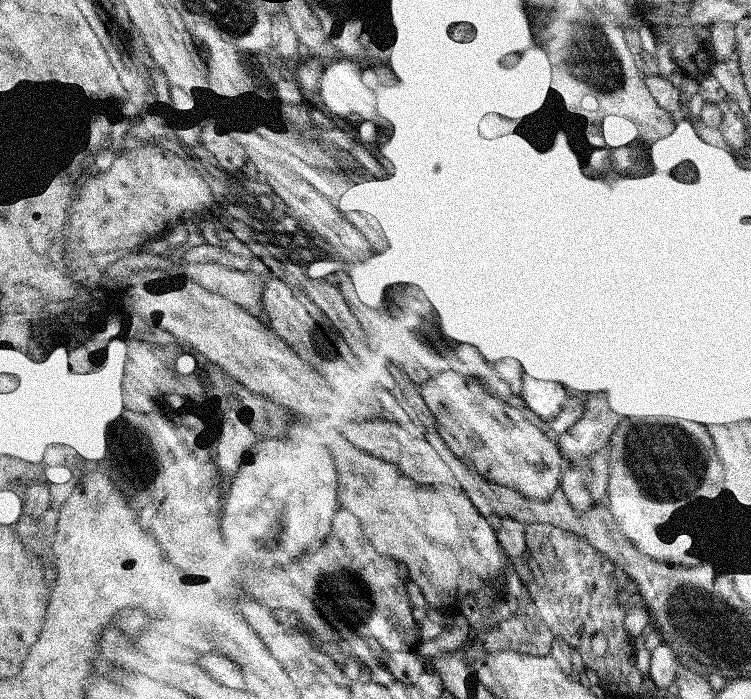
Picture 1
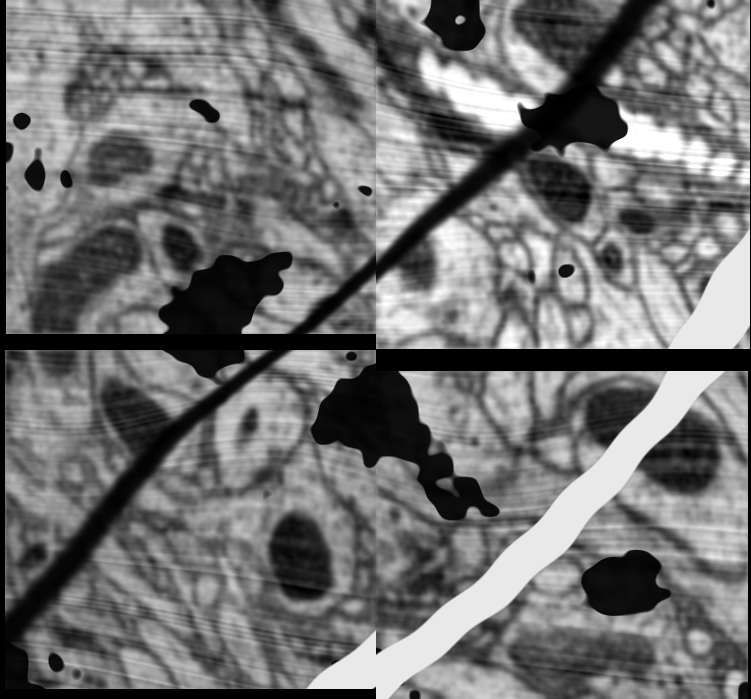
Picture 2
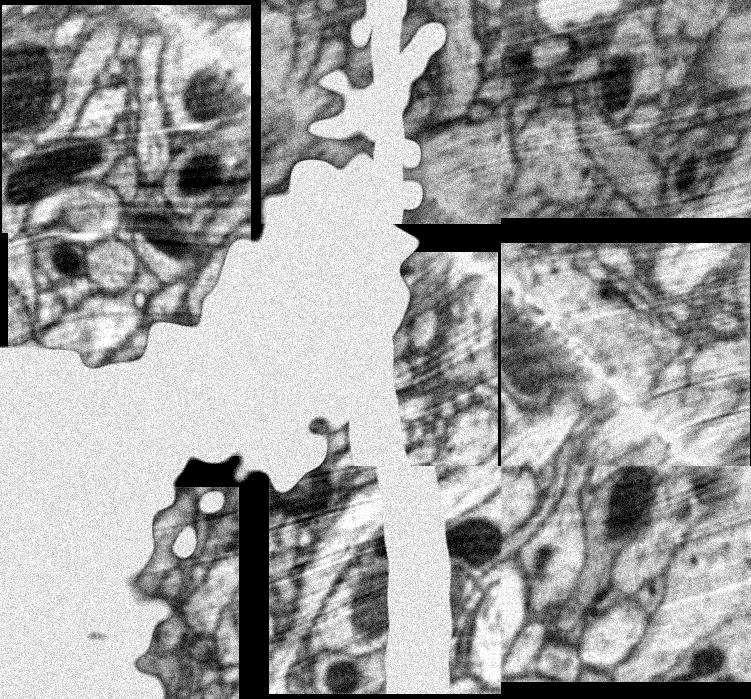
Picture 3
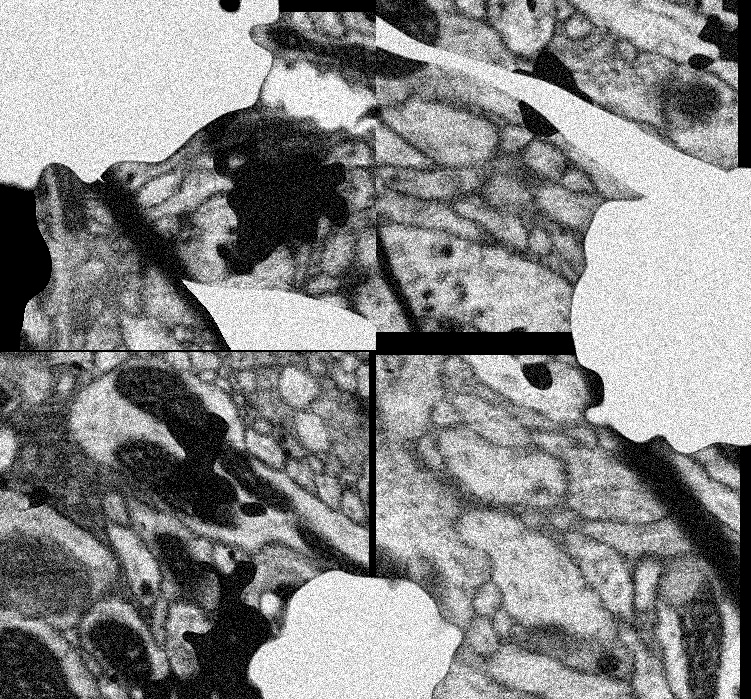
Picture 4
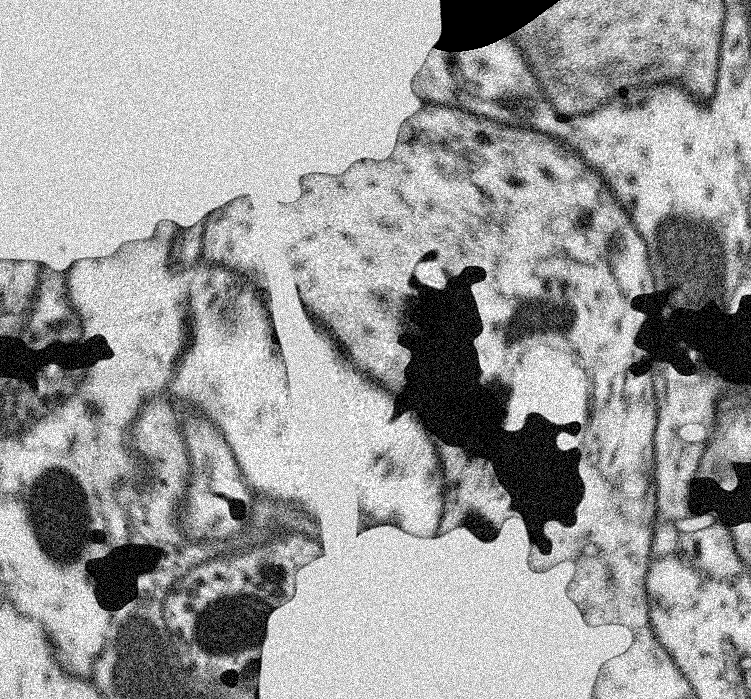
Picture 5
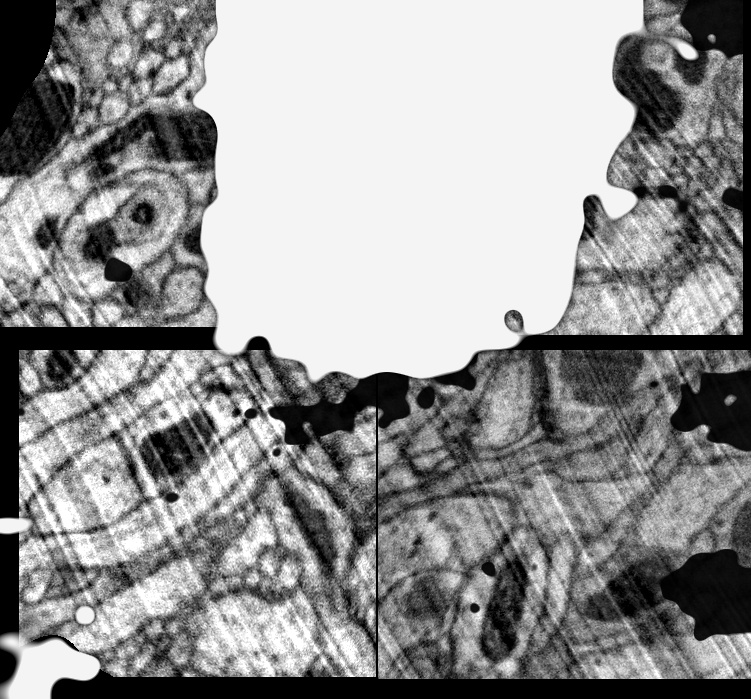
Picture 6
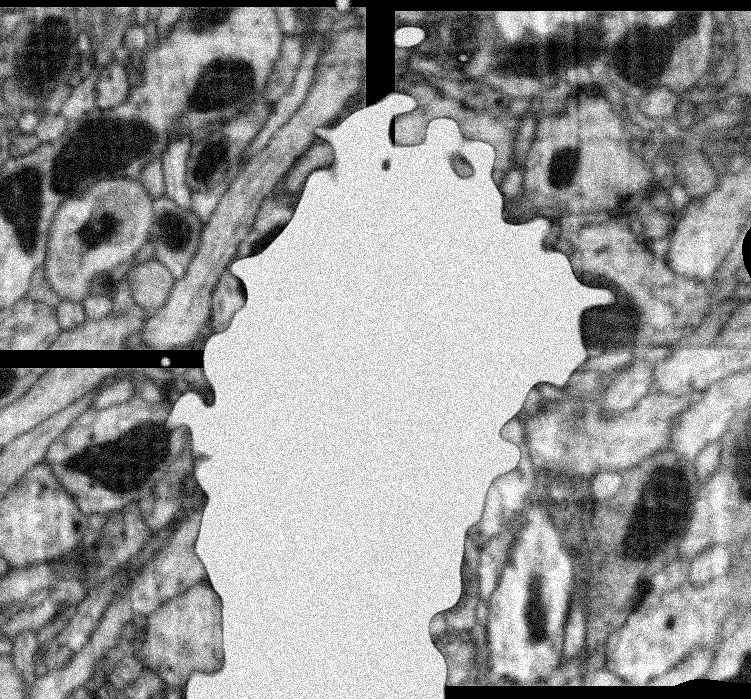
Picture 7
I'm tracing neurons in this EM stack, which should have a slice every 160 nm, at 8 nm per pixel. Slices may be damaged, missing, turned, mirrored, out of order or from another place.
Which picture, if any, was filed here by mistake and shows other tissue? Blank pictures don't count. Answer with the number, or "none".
5

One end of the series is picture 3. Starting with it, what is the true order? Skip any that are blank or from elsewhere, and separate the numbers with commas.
3, 7, 6, 4, 1, 2

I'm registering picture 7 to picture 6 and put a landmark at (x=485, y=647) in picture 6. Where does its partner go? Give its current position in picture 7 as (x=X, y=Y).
(x=530, y=632)

